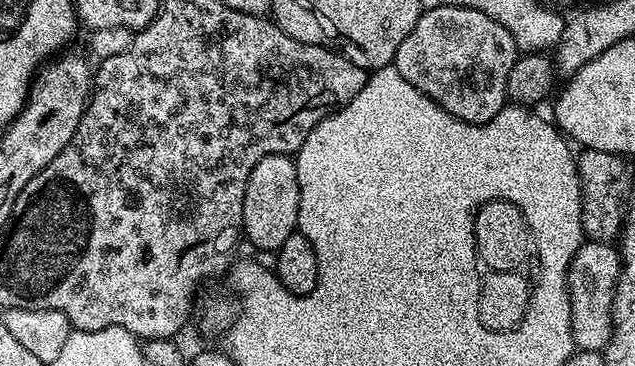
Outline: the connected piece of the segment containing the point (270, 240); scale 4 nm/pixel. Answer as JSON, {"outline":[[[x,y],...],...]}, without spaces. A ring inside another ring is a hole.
{"outline":[[[270,155],[250,171],[246,183],[246,195],[242,203],[242,219],[244,228],[242,230],[246,241],[249,241],[256,249],[269,249],[275,251],[290,239],[292,233],[298,229],[298,207],[300,206],[300,188],[298,187],[298,171],[295,160],[288,155]]]}

